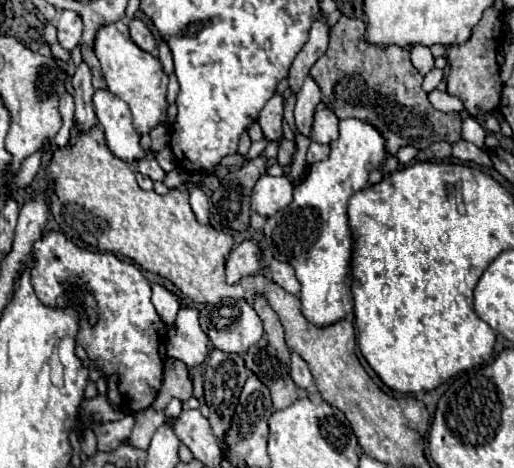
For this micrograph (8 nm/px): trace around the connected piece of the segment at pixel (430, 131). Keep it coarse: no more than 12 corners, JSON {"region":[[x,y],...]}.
{"region":[[342,16],[310,70],[322,102],[388,154],[460,140],[410,54]]}

